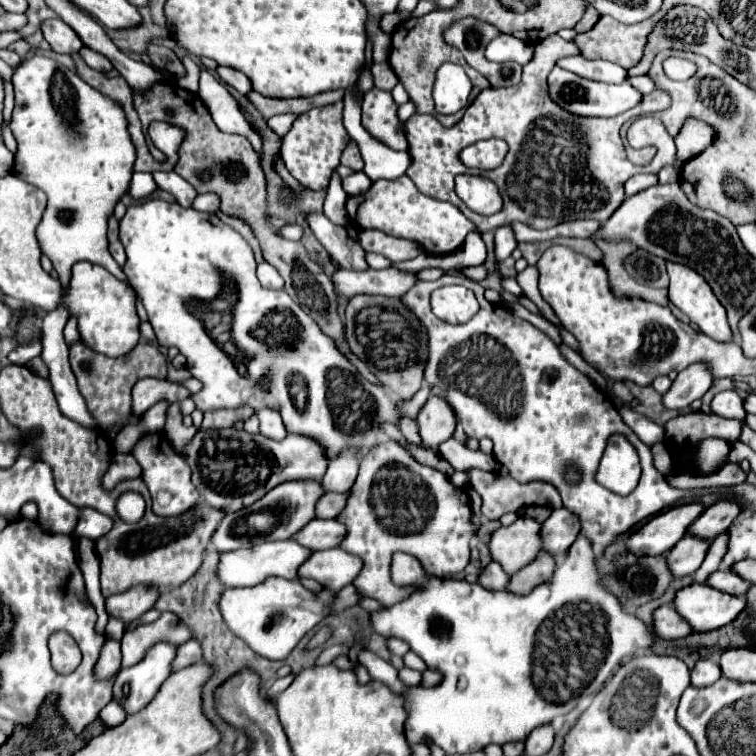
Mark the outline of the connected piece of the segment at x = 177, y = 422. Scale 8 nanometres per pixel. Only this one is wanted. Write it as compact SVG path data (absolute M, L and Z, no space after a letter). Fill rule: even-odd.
M172 403L169 405L169 415L167 415L163 434L167 435L167 439L173 443L173 447L177 451L181 451L181 447L195 435L195 427L185 427L181 423L181 413L179 413L179 405Z

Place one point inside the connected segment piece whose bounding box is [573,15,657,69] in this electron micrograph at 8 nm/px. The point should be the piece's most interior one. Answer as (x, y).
(623, 44)

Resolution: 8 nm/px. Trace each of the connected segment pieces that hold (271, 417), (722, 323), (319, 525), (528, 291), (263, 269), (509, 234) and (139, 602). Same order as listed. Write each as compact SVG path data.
M263 409L263 411L257 411L257 417L259 417L259 431L261 431L261 435L265 435L265 437L269 437L273 441L285 439L287 431L285 431L281 415L277 411Z
M667 263L667 273L669 273L669 279L671 279L669 301L677 309L681 309L691 319L691 323L695 323L711 339L715 339L715 341L733 339L733 331L731 331L731 327L727 323L727 311L719 303L719 299L713 295L707 281L701 275L697 275L691 267L685 267L685 265L679 265L679 263Z
M313 519L293 539L297 539L297 543L301 543L303 547L309 547L309 551L323 551L337 547L343 537L345 537L345 527L339 521Z
M528 266L522 272L517 274L517 282L524 291L525 296L536 304L542 315L547 320L557 326L562 327L559 319L557 319L557 316L551 309L550 305L541 297L541 294L538 290L538 278L539 272L536 266Z
M267 261L257 265L257 279L265 289L283 289L283 279L277 273L277 269L273 265L269 265Z
M510 226L499 227L495 231L495 259L503 261L505 257L511 256L518 243Z
M133 587L121 595L111 595L109 599L105 599L107 615L129 623L149 611L155 605L157 595L159 593L155 587Z

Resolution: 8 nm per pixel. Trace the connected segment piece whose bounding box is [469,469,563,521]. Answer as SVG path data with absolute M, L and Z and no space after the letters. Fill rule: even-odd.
M471 469L469 481L471 481L471 487L473 487L473 489L481 495L481 499L483 499L481 513L483 513L487 519L491 519L491 521L499 519L499 517L505 515L505 513L515 513L515 511L519 511L519 509L523 509L523 507L531 507L531 505L545 505L545 507L549 505L551 509L563 507L563 505L561 505L561 497L557 495L557 489L555 489L555 487L549 487L549 483L533 481L533 483L529 483L529 485L525 487L525 485L517 483L513 477L503 477L503 475L497 475L497 473L483 473L483 471L479 471L479 469Z

